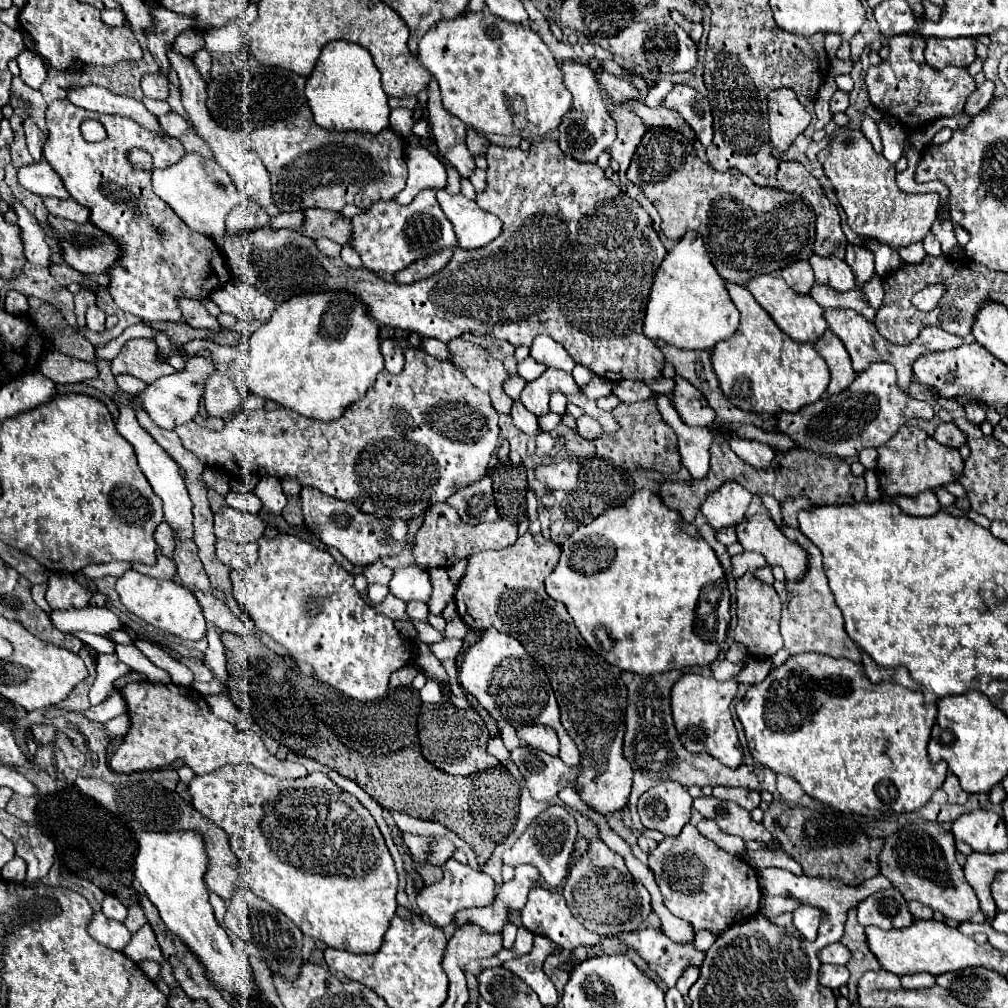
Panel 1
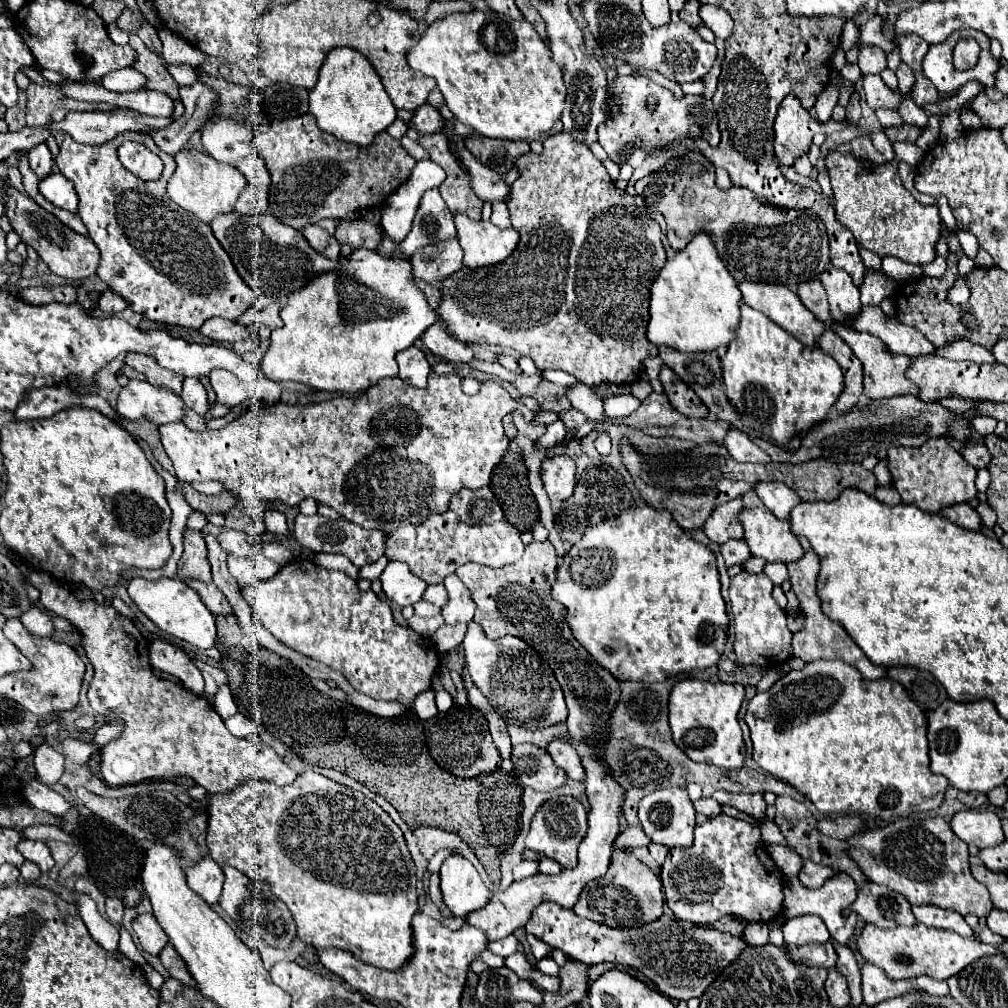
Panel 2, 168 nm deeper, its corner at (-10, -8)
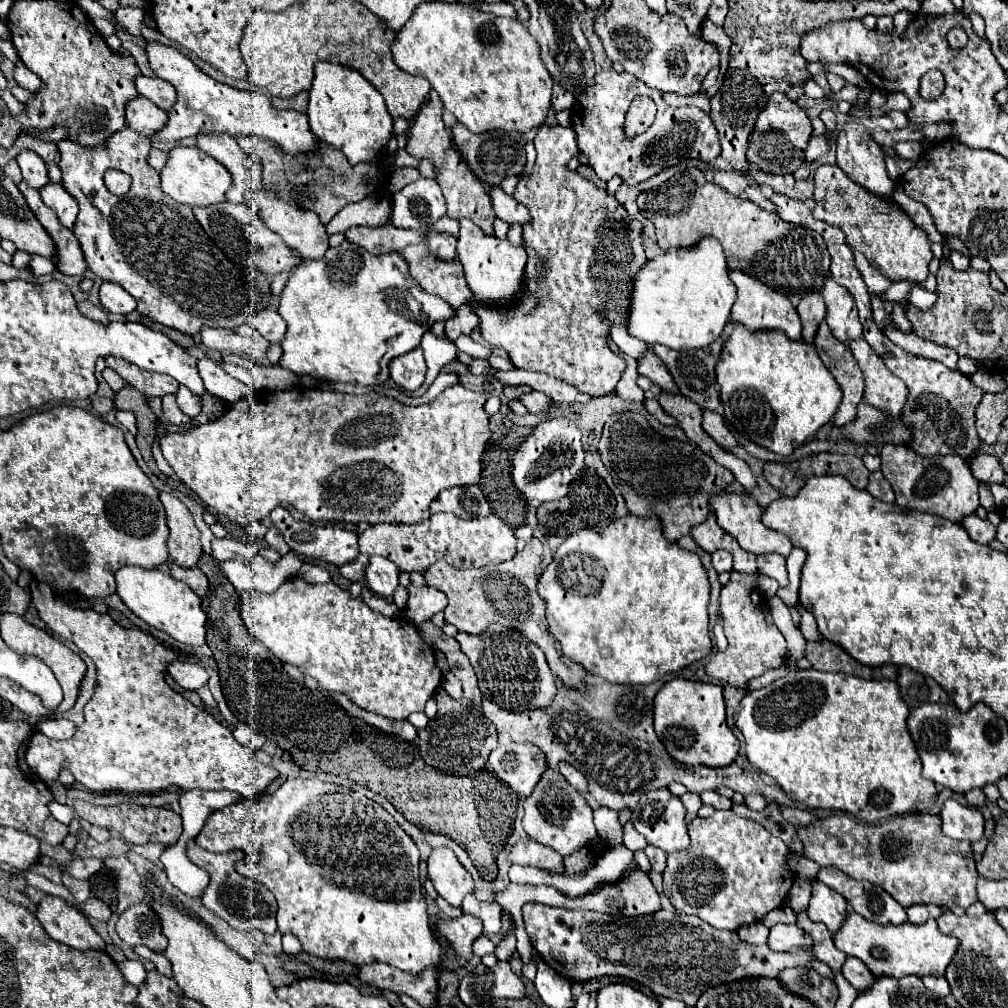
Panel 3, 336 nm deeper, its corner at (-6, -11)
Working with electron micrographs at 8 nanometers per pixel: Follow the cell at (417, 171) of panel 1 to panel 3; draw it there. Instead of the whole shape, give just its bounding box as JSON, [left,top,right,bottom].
[278,243,456,385]

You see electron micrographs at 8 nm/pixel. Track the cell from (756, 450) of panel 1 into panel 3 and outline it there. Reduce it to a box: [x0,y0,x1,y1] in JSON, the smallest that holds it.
[702,409,738,449]

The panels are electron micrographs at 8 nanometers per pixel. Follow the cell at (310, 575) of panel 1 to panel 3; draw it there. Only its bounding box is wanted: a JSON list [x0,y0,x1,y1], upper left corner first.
[236,577,442,719]

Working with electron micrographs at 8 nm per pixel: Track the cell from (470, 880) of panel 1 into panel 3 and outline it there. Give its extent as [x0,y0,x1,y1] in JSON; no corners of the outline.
[428,847,474,907]

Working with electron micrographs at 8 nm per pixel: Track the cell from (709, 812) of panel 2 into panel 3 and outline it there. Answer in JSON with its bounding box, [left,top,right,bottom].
[680,793,702,817]

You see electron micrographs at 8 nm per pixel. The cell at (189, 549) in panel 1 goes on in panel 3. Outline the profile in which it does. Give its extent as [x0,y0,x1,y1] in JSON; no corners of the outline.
[160,491,202,567]

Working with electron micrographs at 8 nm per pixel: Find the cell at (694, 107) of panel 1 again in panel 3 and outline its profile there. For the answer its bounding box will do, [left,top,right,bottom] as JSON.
[570,69,720,185]

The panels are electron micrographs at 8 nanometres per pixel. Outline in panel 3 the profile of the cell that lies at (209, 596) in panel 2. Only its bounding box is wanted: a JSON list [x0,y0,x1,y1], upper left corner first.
[168,561,208,597]

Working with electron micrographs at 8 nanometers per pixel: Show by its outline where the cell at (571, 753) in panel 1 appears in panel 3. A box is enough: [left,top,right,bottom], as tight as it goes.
[456,623,556,711]

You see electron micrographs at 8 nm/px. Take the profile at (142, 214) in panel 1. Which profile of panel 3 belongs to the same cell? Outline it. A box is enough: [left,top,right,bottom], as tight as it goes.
[56,129,272,337]

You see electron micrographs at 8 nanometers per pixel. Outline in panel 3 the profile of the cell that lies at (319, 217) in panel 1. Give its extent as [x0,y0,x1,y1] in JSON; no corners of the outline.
[346,225,472,307]

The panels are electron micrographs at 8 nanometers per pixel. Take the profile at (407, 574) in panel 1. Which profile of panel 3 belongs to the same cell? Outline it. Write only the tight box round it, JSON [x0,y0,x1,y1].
[364,557,398,597]

